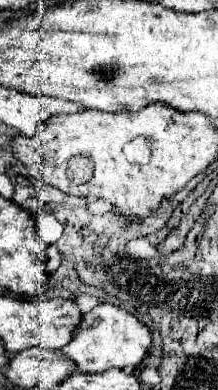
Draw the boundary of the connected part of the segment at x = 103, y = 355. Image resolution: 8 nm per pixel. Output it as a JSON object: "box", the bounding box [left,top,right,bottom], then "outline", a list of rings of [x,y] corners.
{"box":[61,304,151,374],"outline":[[[97,304],[91,312],[83,314],[79,326],[73,332],[71,342],[61,352],[65,356],[69,356],[77,364],[77,370],[89,372],[89,374],[97,374],[97,372],[105,372],[109,368],[135,368],[145,358],[145,354],[149,352],[149,348],[151,348],[151,334],[149,334],[149,330],[147,330],[145,324],[141,324],[133,314],[125,312],[119,306]]]}

